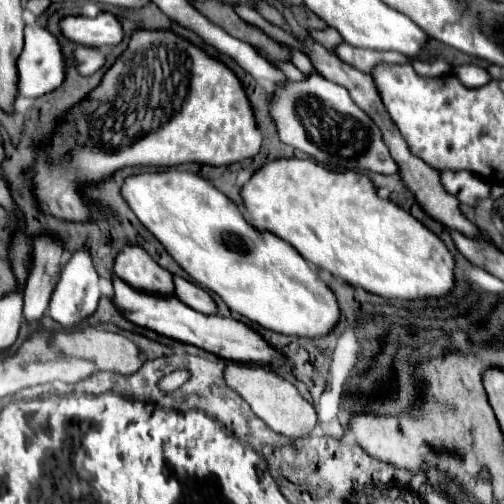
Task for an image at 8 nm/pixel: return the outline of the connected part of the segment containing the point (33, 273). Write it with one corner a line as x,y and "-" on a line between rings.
56,238
34,240
34,262
24,288
24,320
40,322
52,294
52,280
60,274
64,248

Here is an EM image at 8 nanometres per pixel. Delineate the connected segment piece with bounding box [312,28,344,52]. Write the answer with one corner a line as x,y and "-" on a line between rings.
326,28
326,30
322,30
322,32
314,32
312,38
314,38
316,42
320,42
324,48
328,48
330,52
332,52
338,44
344,42
342,36
338,36
338,32
334,32
334,28

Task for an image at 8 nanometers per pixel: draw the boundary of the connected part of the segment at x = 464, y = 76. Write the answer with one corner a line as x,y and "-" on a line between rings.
464,64
464,66
454,66
452,74
468,88
478,88
482,84
486,84
490,80
490,76
486,76
486,70
474,64

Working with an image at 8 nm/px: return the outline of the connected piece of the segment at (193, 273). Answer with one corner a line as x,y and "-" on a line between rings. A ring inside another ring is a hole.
178,170
132,176
126,178
122,186
122,196
140,218
140,222
164,244
164,248
198,286
216,292
230,310
246,316
250,322
280,334
300,338
324,338
340,322
338,298
318,276
312,264
306,262
300,252
292,248
286,240
278,238
272,232
262,232
254,228
240,212
240,208
202,176

